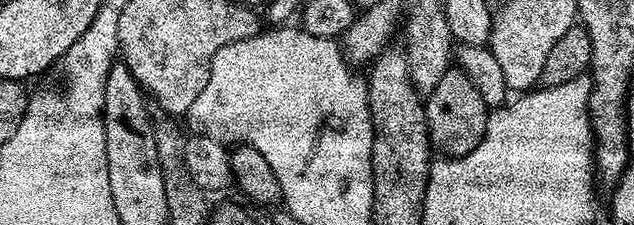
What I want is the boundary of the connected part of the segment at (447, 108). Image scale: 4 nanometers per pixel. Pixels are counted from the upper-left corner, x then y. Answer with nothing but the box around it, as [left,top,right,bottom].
[424,66,490,157]

